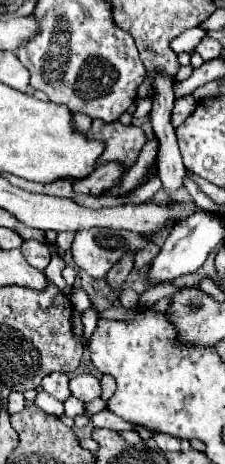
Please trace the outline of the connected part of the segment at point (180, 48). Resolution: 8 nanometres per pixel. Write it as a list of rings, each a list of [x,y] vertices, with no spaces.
[[[198,26],[198,28],[190,28],[190,30],[182,32],[180,36],[176,36],[176,38],[170,42],[170,46],[172,46],[172,50],[174,50],[176,54],[180,54],[180,52],[190,52],[190,50],[196,48],[196,44],[200,42],[200,38],[202,38],[204,34],[206,34],[206,30],[202,30],[200,26]]]

